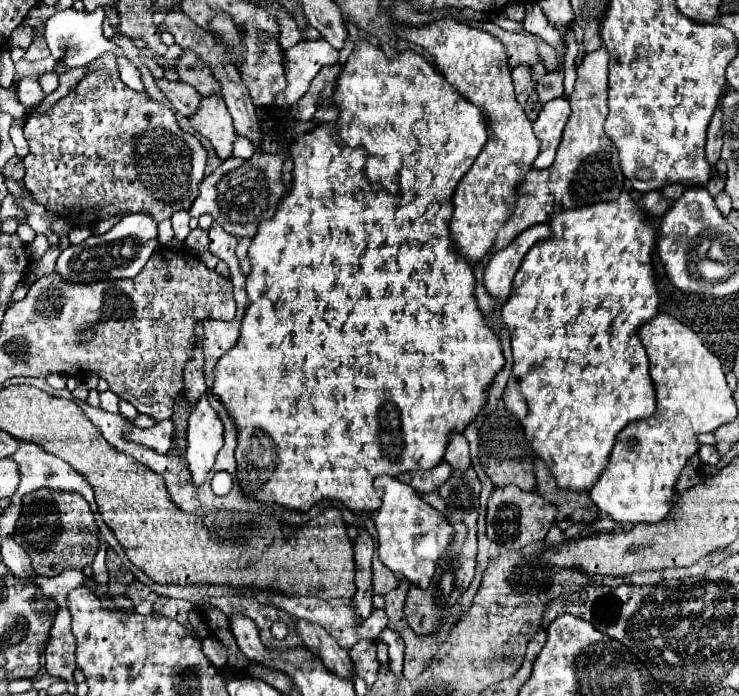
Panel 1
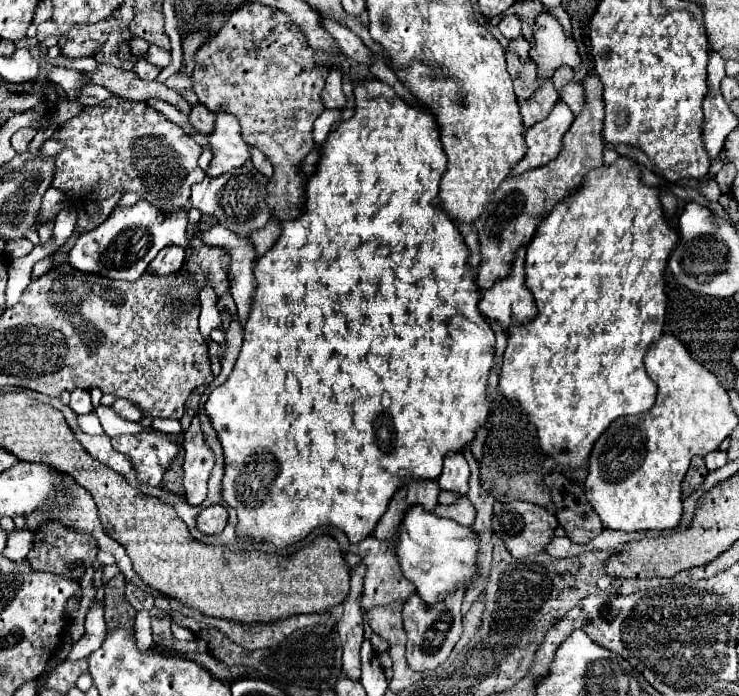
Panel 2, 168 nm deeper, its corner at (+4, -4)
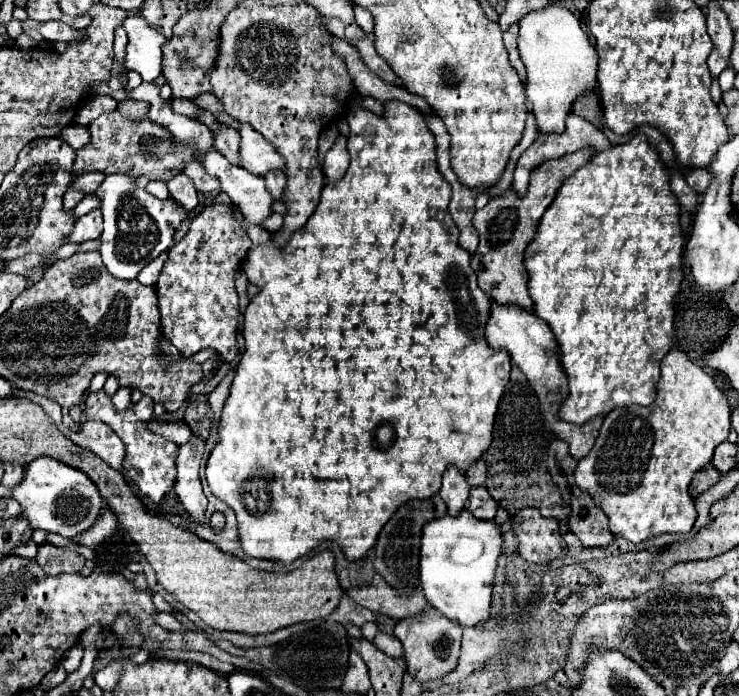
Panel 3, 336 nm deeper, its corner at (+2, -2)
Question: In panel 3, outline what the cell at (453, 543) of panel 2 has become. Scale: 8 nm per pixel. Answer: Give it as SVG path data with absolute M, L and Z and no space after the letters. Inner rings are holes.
M461 511L457 517L441 517L423 527L423 539L421 539L421 587L425 591L427 601L443 613L447 619L463 625L463 627L475 627L477 623L483 623L491 617L491 593L493 593L493 579L497 571L499 555L503 553L503 537L501 527L495 521L481 521L473 519L469 511Z

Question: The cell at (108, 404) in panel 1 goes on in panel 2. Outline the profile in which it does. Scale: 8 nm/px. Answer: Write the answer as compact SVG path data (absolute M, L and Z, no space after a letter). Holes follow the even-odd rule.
M115 399L115 401L111 403L111 409L113 409L119 417L129 419L129 421L139 421L139 419L143 417L141 411L139 411L137 407L133 407L133 403L127 401L127 399Z

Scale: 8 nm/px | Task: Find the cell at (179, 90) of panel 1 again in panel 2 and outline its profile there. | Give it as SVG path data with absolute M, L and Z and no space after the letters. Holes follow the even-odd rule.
M197 103L197 105L193 105L191 111L189 111L189 123L191 123L199 133L207 135L207 133L211 133L211 129L213 129L215 113L211 113L205 105Z

